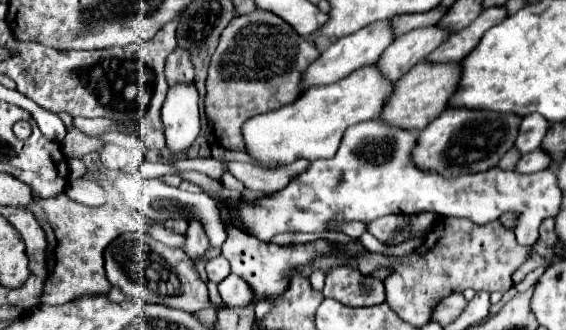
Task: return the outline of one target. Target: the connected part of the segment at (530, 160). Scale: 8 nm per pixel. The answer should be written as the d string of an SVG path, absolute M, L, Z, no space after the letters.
M536 149L536 151L532 151L532 153L528 153L528 155L522 155L520 157L520 161L516 163L516 173L536 173L536 171L544 171L548 165L550 165L550 157L542 151L542 149Z

